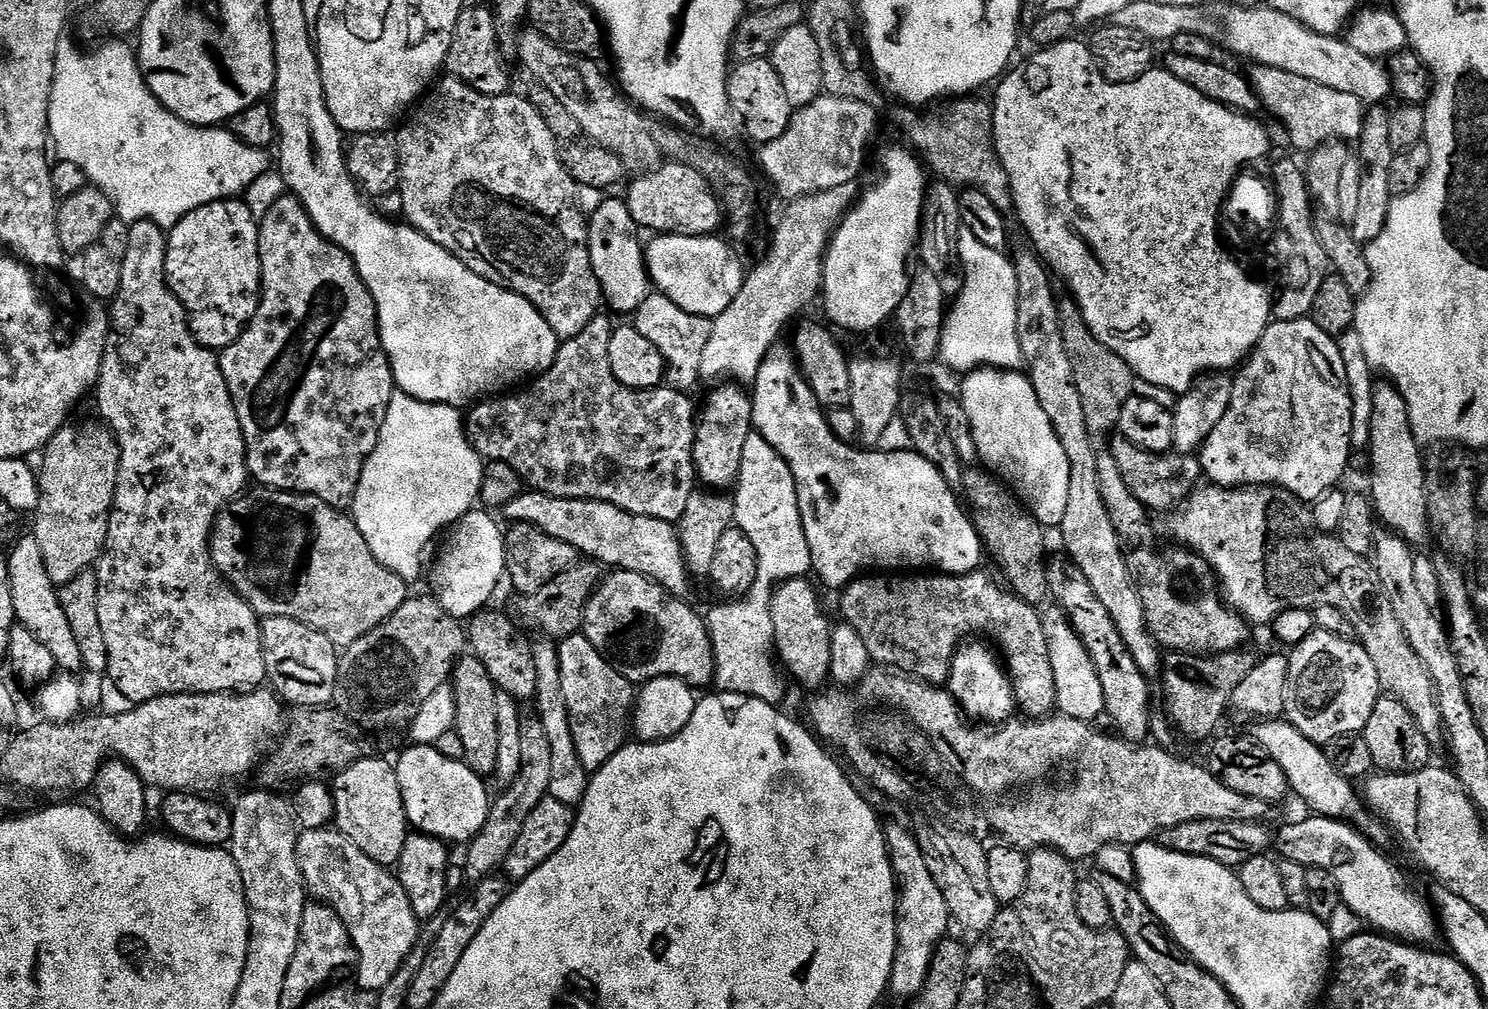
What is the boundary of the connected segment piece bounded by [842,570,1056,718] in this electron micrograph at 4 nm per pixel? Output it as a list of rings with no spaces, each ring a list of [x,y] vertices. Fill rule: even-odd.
[[[984,570],[967,572],[961,576],[864,574],[843,589],[843,619],[851,624],[862,641],[866,642],[871,659],[877,665],[899,670],[901,673],[916,677],[917,680],[923,680],[926,684],[937,686],[947,685],[948,675],[952,672],[952,660],[959,645],[977,634],[993,636],[988,638],[994,641],[995,647],[1002,653],[1003,663],[1016,693],[1019,711],[1028,712],[1024,714],[1032,718],[1043,718],[1053,711],[1056,703],[1054,670],[1048,657],[1046,624],[1040,621],[1035,606],[1024,601],[1023,595],[1005,588],[999,588]]]

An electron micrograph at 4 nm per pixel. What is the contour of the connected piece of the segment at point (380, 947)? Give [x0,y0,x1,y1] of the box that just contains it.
[297,828,422,992]

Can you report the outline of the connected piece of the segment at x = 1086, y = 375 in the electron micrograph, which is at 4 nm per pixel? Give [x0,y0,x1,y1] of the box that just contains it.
[1058,297,1136,442]

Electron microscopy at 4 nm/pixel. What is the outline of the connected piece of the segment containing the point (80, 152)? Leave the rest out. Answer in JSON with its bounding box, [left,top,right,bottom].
[48,48,269,230]

